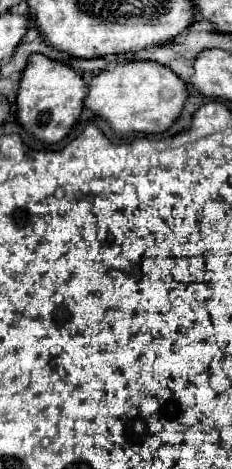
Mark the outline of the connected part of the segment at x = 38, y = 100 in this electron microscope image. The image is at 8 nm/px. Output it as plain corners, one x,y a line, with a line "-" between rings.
32,55
20,79
20,89
16,95
16,117
20,119
24,129
36,139
46,143
58,143
70,133
70,129
78,121
86,95
88,85
84,77
76,73
70,65
54,61
46,55

